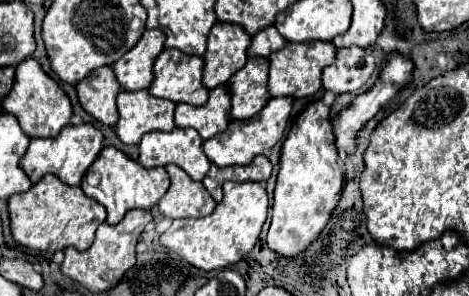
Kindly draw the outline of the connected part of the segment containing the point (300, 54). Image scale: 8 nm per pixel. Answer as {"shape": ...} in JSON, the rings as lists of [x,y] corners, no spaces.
{"shape":[[[308,40],[300,44],[286,44],[284,48],[270,54],[270,78],[268,78],[268,92],[270,96],[292,96],[304,98],[312,96],[322,88],[322,68],[330,66],[336,58],[336,46],[332,42],[322,40]]]}

